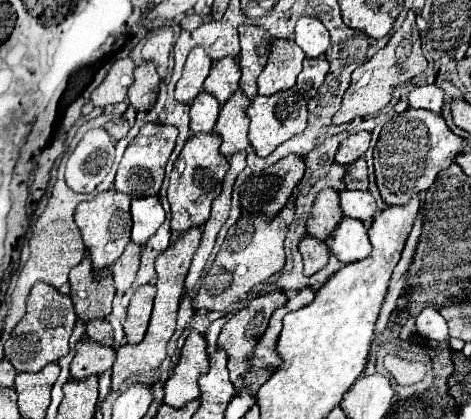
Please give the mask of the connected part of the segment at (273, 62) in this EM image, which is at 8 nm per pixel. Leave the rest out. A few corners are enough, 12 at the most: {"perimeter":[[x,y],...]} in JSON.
{"perimeter":[[273,39],[259,95],[291,89],[305,53],[291,39]]}

